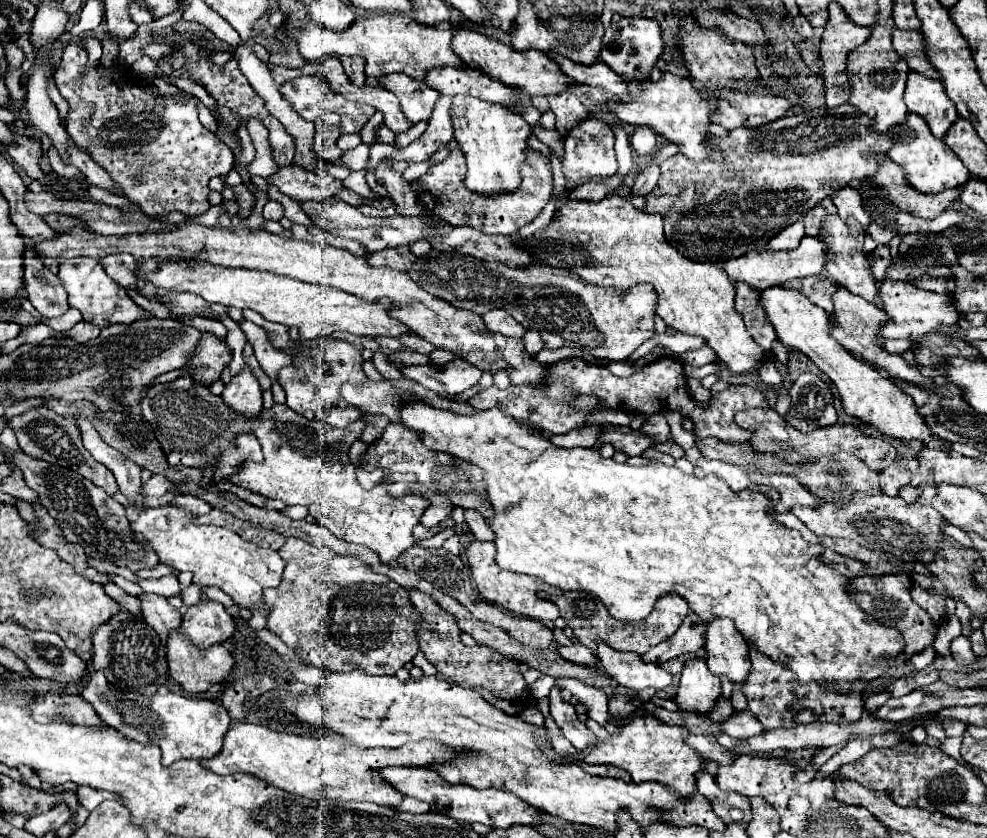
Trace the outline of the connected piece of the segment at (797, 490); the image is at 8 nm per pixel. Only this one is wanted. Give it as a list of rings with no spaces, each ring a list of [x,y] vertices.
[[[748,471],[748,475],[752,483],[774,487],[780,493],[780,503],[776,507],[778,513],[792,511],[794,505],[810,505],[810,507],[818,505],[818,499],[790,475],[762,475],[762,473],[758,475],[756,471]]]

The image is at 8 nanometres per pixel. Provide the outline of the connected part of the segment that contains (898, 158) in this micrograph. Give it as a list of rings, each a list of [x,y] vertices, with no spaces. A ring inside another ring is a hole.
[[[910,115],[906,125],[910,125],[910,129],[906,129],[904,141],[894,143],[894,147],[888,151],[888,157],[906,169],[908,183],[922,193],[938,193],[944,189],[964,187],[964,183],[970,179],[970,171],[964,167],[958,155],[954,155],[944,145],[944,141],[934,139],[934,135],[930,135],[930,129],[926,127],[926,121],[920,115]]]

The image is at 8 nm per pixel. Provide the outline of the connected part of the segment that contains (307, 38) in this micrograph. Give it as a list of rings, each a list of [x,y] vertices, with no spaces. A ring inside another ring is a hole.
[[[374,15],[374,17],[360,17],[352,23],[346,31],[330,31],[326,27],[320,27],[316,21],[310,21],[304,31],[286,29],[288,35],[292,35],[298,41],[298,51],[306,61],[320,61],[322,57],[342,57],[342,55],[360,55],[368,63],[368,77],[384,77],[390,73],[404,73],[412,79],[424,81],[426,73],[434,67],[460,67],[466,65],[458,55],[452,51],[452,37],[454,31],[438,31],[432,27],[426,27],[418,23],[410,15]]]

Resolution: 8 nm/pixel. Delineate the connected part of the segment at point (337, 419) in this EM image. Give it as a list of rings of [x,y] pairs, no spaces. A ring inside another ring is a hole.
[[[326,341],[324,347],[314,349],[296,347],[282,351],[294,355],[294,361],[278,371],[278,383],[286,391],[286,405],[290,409],[294,409],[298,415],[306,419],[318,419],[332,427],[348,427],[362,415],[362,409],[358,409],[352,403],[346,403],[340,395],[340,387],[344,383],[360,387],[366,381],[366,375],[362,371],[364,357],[360,355],[360,349],[346,341]]]

